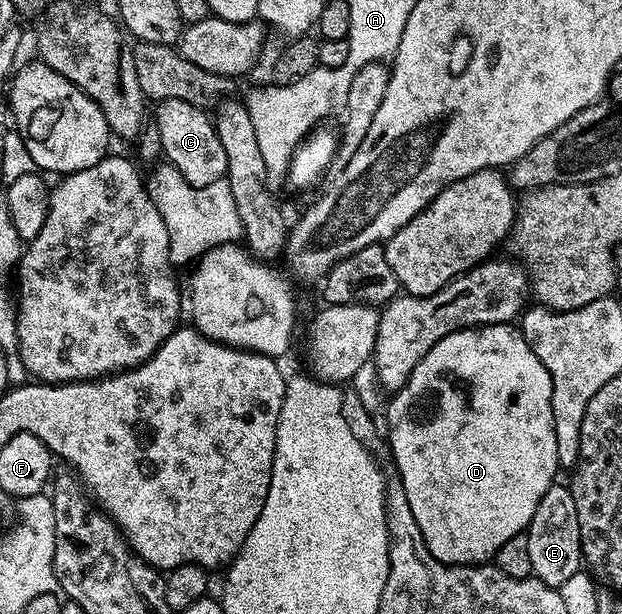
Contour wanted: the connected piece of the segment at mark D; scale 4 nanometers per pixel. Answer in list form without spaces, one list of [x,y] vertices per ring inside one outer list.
[[[487,324],[477,328],[464,328],[460,332],[448,334],[448,338],[438,340],[436,346],[432,346],[432,350],[428,350],[428,354],[420,358],[406,385],[389,397],[385,412],[386,424],[390,427],[388,443],[392,451],[392,464],[402,480],[404,494],[408,498],[408,510],[412,510],[416,526],[420,526],[420,534],[428,550],[440,562],[479,565],[489,561],[496,550],[500,550],[500,546],[508,542],[508,538],[525,532],[530,527],[530,519],[532,514],[536,514],[536,506],[540,506],[540,498],[555,483],[557,476],[554,475],[559,475],[560,469],[556,454],[556,430],[552,422],[552,378],[548,370],[544,370],[544,362],[536,358],[532,346],[528,346],[517,327],[510,324]]]

